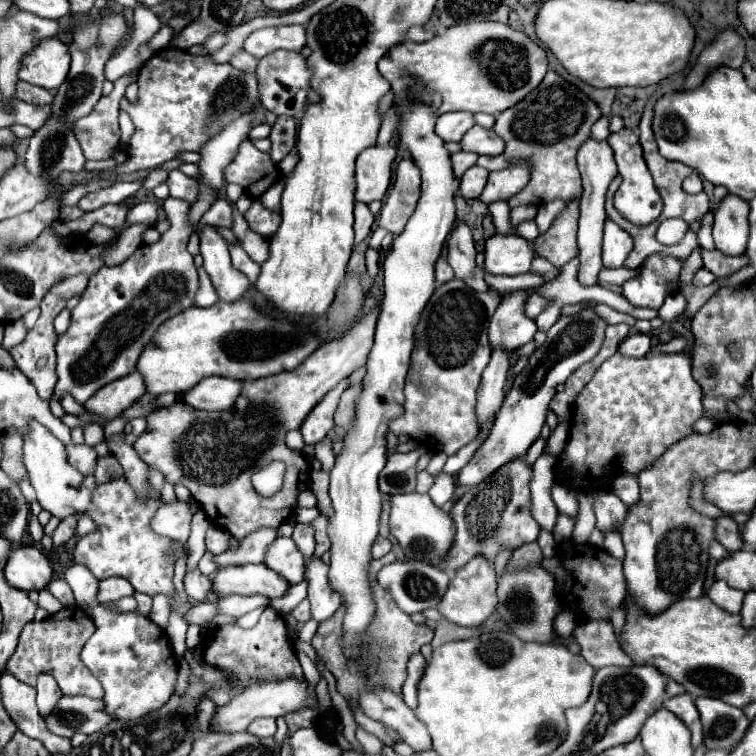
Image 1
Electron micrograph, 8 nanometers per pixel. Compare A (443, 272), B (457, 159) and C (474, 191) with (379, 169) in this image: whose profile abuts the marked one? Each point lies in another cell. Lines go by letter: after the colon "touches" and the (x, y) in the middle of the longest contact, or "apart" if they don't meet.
A: apart
B: apart
C: apart

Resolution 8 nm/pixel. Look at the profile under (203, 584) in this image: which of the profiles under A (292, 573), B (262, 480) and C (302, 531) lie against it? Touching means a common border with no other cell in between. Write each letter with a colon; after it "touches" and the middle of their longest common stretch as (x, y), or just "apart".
A: apart
B: apart
C: apart

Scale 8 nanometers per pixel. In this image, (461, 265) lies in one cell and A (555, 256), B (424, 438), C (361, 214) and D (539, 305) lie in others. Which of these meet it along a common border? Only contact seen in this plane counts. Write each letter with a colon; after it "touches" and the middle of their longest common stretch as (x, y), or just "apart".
A: apart
B: touches (459, 279)
C: apart
D: apart

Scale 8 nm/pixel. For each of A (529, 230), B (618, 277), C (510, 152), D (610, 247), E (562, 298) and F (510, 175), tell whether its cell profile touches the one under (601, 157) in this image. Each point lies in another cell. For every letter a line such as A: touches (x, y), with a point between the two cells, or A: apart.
A: apart
B: touches (598, 275)
C: touches (577, 166)
D: touches (601, 242)
E: touches (578, 280)
F: apart

